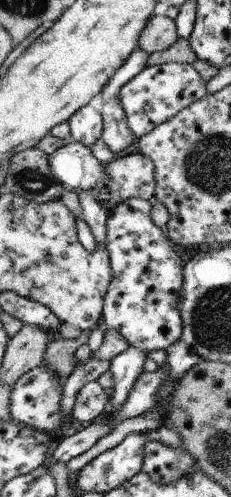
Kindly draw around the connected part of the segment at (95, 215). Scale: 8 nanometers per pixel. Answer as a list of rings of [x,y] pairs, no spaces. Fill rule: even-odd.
[[[80,191],[77,193],[81,207],[81,219],[89,227],[96,245],[105,245],[106,217],[108,212],[95,199],[96,192]]]

